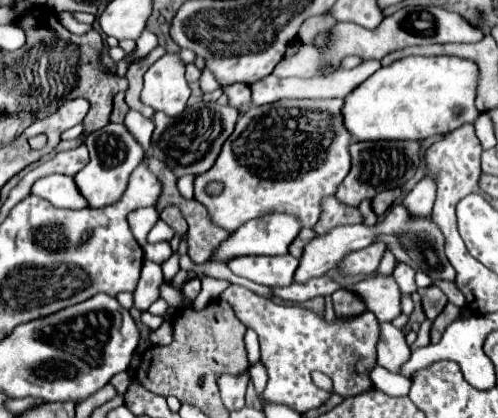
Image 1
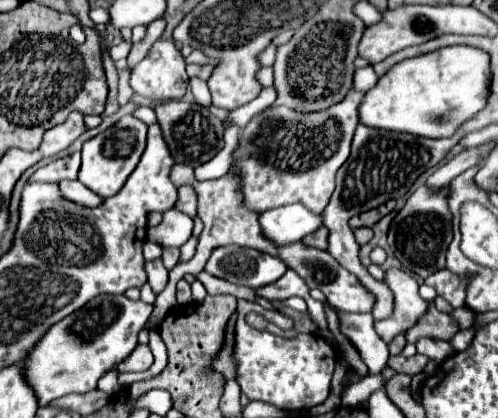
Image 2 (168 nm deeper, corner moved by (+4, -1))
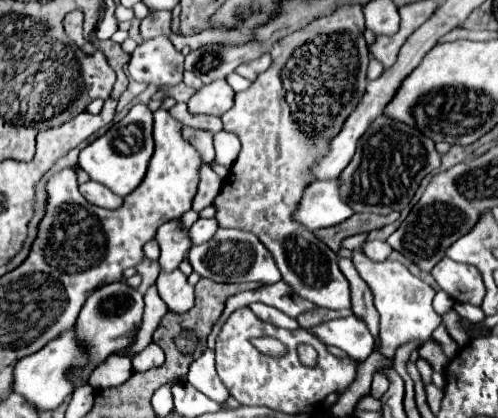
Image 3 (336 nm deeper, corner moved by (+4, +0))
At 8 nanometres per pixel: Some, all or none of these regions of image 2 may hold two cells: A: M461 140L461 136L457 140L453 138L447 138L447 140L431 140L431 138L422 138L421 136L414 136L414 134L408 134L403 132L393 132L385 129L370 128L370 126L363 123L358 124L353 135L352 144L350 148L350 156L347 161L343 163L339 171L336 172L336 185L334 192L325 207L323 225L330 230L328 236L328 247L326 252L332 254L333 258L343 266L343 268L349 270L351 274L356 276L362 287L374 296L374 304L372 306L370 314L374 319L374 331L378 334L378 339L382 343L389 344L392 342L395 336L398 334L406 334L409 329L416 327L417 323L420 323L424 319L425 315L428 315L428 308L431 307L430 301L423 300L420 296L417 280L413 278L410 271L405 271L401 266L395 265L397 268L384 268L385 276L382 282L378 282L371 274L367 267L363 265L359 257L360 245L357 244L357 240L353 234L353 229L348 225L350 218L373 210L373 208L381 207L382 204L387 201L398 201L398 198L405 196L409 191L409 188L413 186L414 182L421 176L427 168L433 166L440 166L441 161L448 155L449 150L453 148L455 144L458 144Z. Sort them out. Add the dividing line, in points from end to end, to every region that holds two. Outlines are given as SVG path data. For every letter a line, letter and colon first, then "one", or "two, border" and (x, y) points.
A: two, border (382, 281), (391, 292), (392, 307), (388, 315), (374, 321)

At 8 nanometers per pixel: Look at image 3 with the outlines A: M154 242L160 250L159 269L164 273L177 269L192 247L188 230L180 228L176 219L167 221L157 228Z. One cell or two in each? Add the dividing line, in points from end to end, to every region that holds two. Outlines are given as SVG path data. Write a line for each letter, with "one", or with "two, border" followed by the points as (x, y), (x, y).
A: one

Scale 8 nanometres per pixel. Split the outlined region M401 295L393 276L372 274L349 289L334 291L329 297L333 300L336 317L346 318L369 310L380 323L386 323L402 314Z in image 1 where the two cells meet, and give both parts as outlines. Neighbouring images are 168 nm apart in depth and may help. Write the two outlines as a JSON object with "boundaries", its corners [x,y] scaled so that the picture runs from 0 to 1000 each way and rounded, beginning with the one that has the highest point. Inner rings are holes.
{"boundaries":[[[[747,656],[701,691],[725,711],[735,742],[747,744],[763,773],[787,770],[807,751],[807,703],[789,660]]],[[[683,689],[665,708],[675,758],[695,761],[735,744],[735,732],[725,711],[699,689]]]]}

